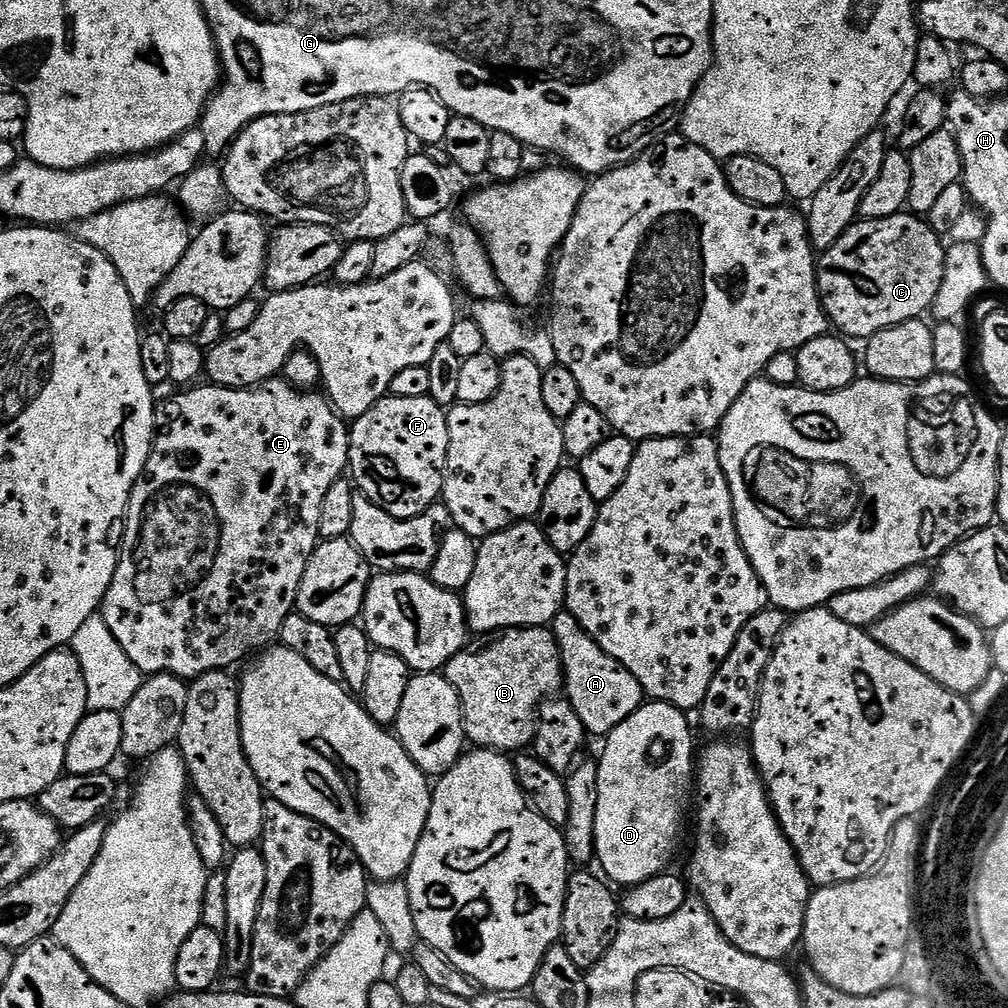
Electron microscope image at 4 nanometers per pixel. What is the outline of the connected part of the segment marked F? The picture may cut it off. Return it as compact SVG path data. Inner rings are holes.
M387 395L351 425L348 434L348 468L355 487L394 518L409 520L441 499L444 473L448 471L448 418L431 396L398 398Z

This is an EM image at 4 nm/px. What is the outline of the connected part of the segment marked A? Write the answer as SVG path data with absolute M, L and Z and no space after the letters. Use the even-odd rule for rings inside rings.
M561 610L552 620L550 631L556 640L564 667L563 691L566 699L574 706L578 718L582 718L585 733L592 735L593 732L599 738L607 737L645 703L646 697L638 678L634 678L626 666L610 658L610 654L606 654L606 650L602 650L602 646L598 646L598 642L594 642L586 630L582 630L578 618L574 618L574 614L567 610Z

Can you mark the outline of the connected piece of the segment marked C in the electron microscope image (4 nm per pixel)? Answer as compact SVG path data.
M901 214L881 220L857 219L844 231L842 238L834 242L834 246L823 249L816 266L816 288L831 327L848 338L867 338L883 328L921 319L931 309L942 284L946 244L940 240L943 239L936 231L916 214Z

